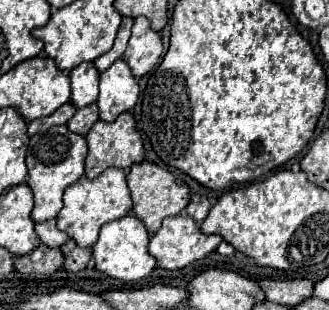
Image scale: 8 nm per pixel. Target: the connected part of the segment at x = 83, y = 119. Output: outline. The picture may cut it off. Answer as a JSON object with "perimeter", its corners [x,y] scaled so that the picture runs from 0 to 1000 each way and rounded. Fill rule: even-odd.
{"perimeter":[[[277,332],[252,352],[234,352],[234,365],[210,384],[204,410],[210,423],[234,429],[234,435],[264,435],[264,423],[283,410],[283,397],[301,384],[301,365],[295,365],[295,339]]]}

